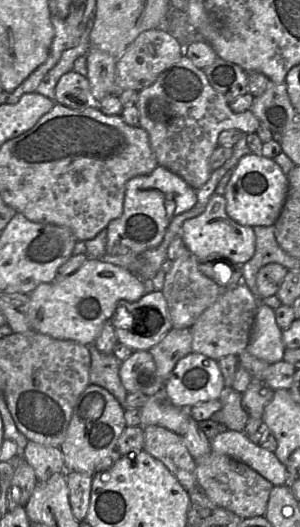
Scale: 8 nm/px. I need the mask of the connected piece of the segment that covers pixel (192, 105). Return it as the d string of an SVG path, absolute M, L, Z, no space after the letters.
M185 54L178 62L162 72L152 85L139 91L136 107L139 111L138 126L148 133L158 165L180 176L195 190L201 188L211 175L209 161L219 146L220 133L229 129L237 129L244 134L256 133L261 124L250 110L242 113L233 112L226 99L212 88L203 69L197 68Z

